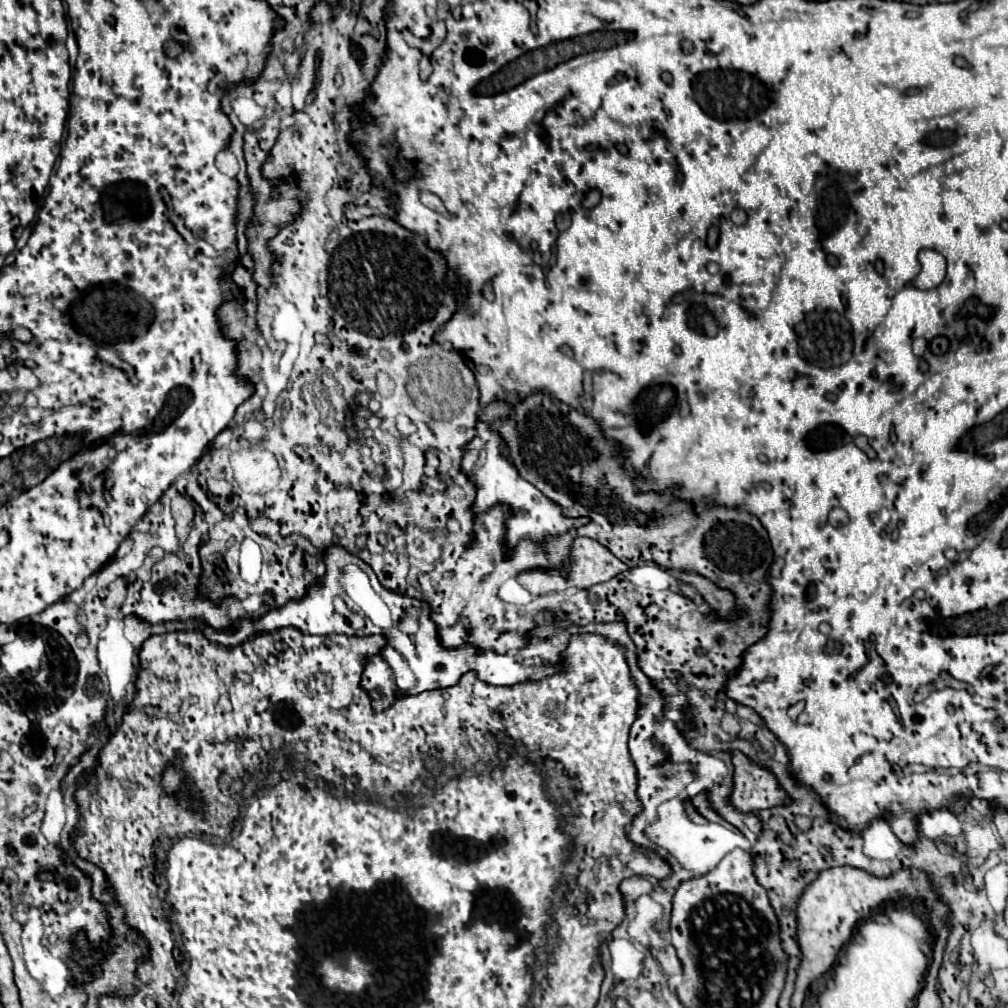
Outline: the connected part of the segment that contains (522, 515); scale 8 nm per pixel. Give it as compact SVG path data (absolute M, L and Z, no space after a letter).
M478 425L478 433L474 441L466 445L466 457L462 459L462 471L470 473L470 477L474 477L474 483L478 485L478 497L474 501L476 513L480 513L482 509L490 509L492 505L498 505L498 503L510 505L510 509L514 511L514 515L508 521L508 531L506 531L506 543L510 547L514 547L518 539L526 535L534 541L540 541L544 539L544 535L560 535L568 531L570 527L578 527L586 523L582 519L562 517L562 511L558 509L558 505L548 501L534 485L524 481L518 475L518 471L502 457L500 449L502 449L502 443L498 441L498 435L490 433L486 425Z

